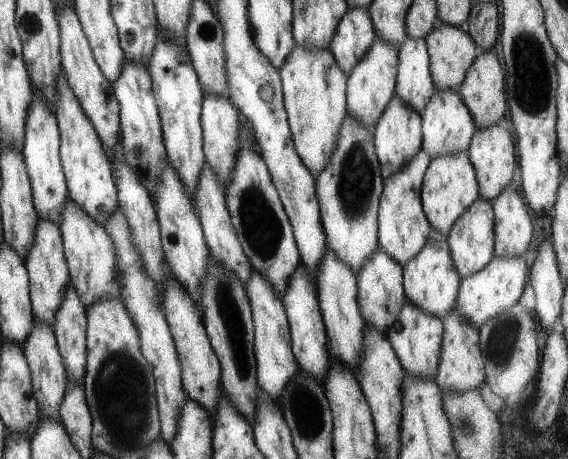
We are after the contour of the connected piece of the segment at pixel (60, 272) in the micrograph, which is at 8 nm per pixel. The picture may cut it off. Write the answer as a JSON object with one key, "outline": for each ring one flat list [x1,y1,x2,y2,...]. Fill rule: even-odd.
{"outline":[[37,218,33,231,29,253,25,255,24,264,28,277,28,295,32,314,37,321,49,325,53,329,53,315,59,309,61,299,65,299,65,291,70,285,68,267,62,252,62,239,58,225,45,219]]}

